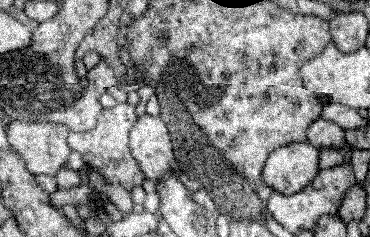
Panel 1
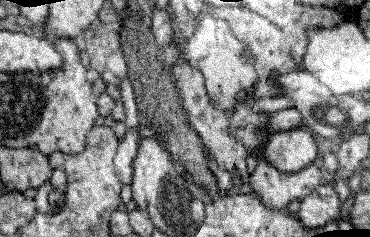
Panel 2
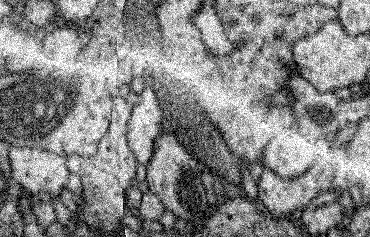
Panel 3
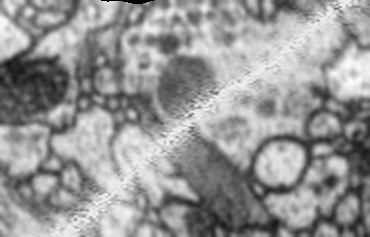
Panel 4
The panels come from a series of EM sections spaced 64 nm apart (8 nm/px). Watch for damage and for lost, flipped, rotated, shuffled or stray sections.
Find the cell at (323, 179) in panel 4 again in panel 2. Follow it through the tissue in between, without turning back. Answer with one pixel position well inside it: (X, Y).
(275, 190)

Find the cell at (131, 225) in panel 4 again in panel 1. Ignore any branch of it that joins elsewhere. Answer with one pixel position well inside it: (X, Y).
(133, 225)

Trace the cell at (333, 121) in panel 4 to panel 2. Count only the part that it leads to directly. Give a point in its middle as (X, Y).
(287, 120)

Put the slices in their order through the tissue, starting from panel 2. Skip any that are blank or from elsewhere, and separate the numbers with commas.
2, 3, 1, 4

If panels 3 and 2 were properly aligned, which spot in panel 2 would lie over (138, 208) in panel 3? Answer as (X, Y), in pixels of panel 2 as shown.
(123, 232)

